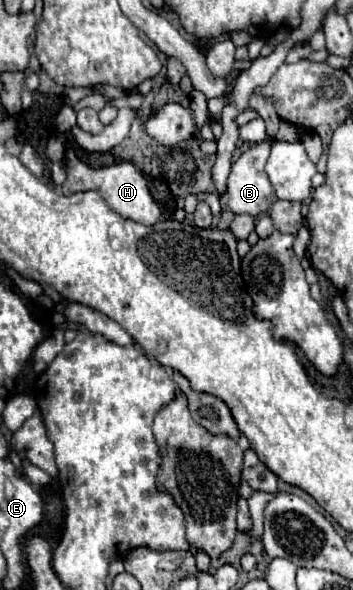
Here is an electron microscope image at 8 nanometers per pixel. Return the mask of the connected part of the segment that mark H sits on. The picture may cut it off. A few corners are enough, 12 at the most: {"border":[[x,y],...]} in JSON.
{"border":[[67,148],[65,196],[95,190],[123,218],[162,211],[131,162],[93,170]]}

